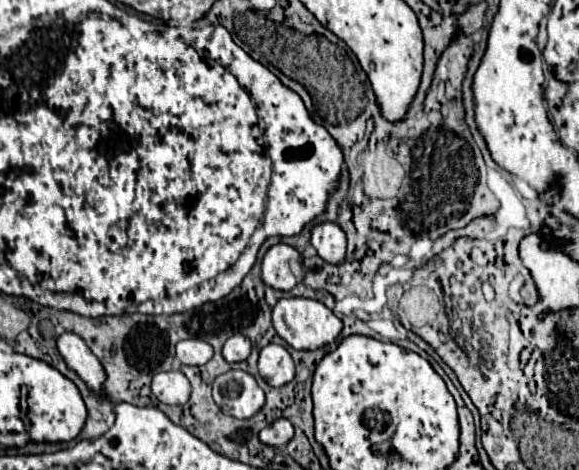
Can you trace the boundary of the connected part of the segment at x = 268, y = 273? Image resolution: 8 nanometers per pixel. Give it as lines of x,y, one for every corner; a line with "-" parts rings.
283,242
271,246
265,252
261,264
263,282
277,290
291,290
297,284
297,276
289,268
291,258
301,258
301,254
293,246
287,246

